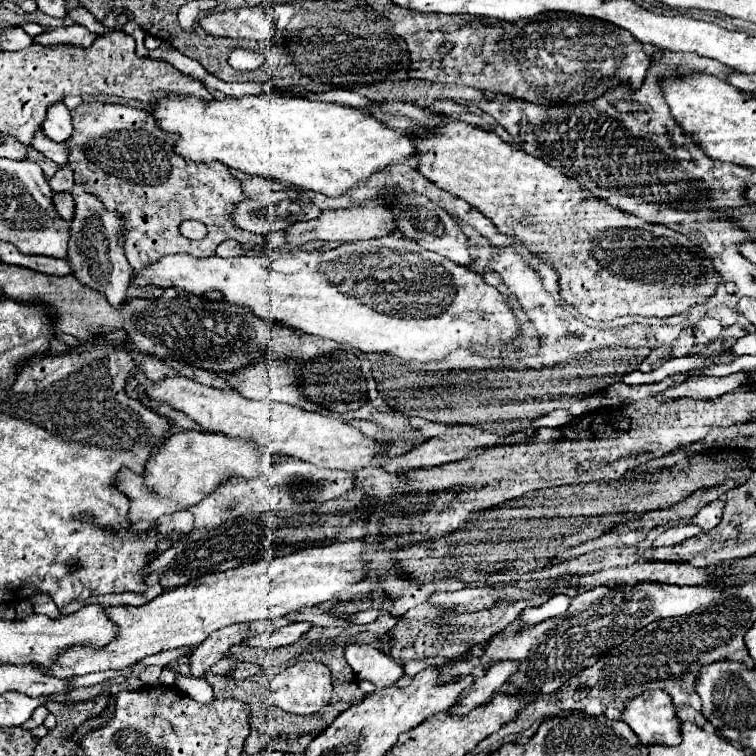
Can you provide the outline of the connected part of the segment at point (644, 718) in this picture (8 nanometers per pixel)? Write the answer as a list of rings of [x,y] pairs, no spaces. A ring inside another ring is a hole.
[[[642,692],[622,712],[622,720],[642,740],[642,744],[680,744],[680,720],[668,692]]]

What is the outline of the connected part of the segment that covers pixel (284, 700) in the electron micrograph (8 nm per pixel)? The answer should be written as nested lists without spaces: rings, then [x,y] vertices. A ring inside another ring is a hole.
[[[297,661],[294,666],[282,670],[274,676],[270,682],[270,694],[274,702],[284,710],[292,714],[316,714],[320,712],[332,698],[333,682],[330,669],[319,661]]]

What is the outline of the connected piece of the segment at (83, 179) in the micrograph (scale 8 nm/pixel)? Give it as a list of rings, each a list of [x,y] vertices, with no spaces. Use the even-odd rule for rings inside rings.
[[[82,102],[72,110],[72,136],[68,142],[68,168],[74,172],[74,182],[82,184],[86,192],[94,194],[108,210],[118,212],[124,220],[124,252],[134,270],[142,270],[142,266],[160,260],[166,254],[192,254],[192,256],[214,256],[214,250],[224,240],[236,240],[242,246],[262,246],[264,236],[242,232],[234,228],[230,220],[226,220],[226,212],[234,208],[240,200],[244,200],[244,192],[240,188],[240,180],[236,180],[224,164],[194,164],[176,156],[172,136],[166,136],[156,124],[154,118],[144,110],[136,110],[120,104],[104,104],[104,102]],[[184,220],[200,220],[208,228],[208,236],[200,242],[188,240],[180,234],[180,224]]]

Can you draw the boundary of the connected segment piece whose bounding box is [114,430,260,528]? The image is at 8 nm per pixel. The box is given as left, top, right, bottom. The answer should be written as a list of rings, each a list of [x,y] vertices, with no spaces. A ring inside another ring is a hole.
[[[176,432],[158,444],[144,464],[144,474],[122,468],[114,480],[114,488],[130,500],[130,524],[140,528],[164,514],[174,514],[198,504],[222,480],[230,476],[260,476],[260,448],[244,440],[232,440],[212,432]]]

